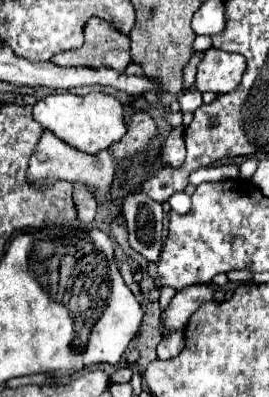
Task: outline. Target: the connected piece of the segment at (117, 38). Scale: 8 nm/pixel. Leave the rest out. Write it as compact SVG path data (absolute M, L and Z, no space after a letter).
M91 17L85 23L85 43L79 49L51 59L61 67L111 67L119 73L131 63L129 37L115 31L107 21Z

